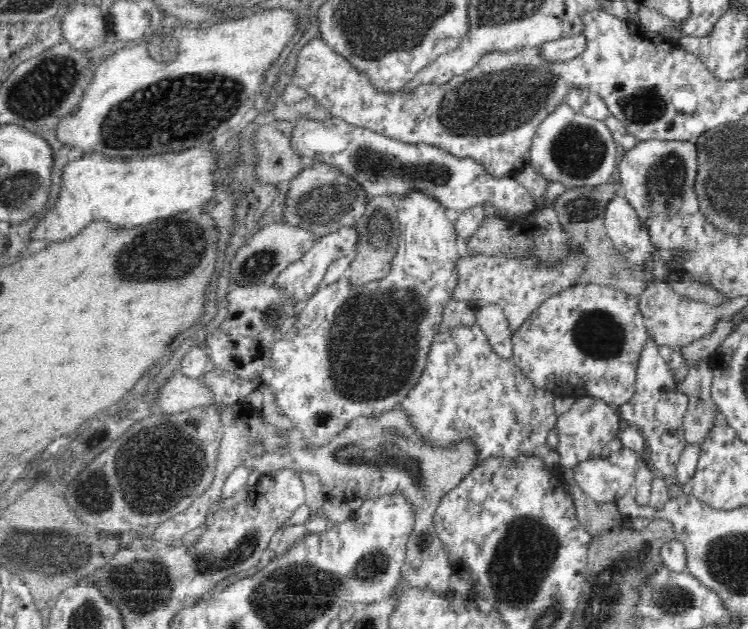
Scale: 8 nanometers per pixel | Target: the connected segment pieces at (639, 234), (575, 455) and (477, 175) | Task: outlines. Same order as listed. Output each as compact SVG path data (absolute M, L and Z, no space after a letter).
M621 194L612 196L606 203L603 217L607 236L624 256L633 263L645 266L654 274L656 282L665 282L665 270L659 265L650 264L651 246L647 234L639 226L635 210Z
M585 396L575 401L568 412L557 417L556 423L557 449L560 451L560 462L568 468L600 455L607 442L612 437L617 436L626 425L619 408L606 403L605 400Z
M296 116L291 125L290 149L298 157L313 158L352 180L362 189L365 206L382 196L397 202L411 195L422 195L434 199L450 216L486 199L506 213L533 211L532 195L516 179L491 180L473 160L454 158L440 148L423 143L405 144L340 118L331 117L316 124L316 120Z

